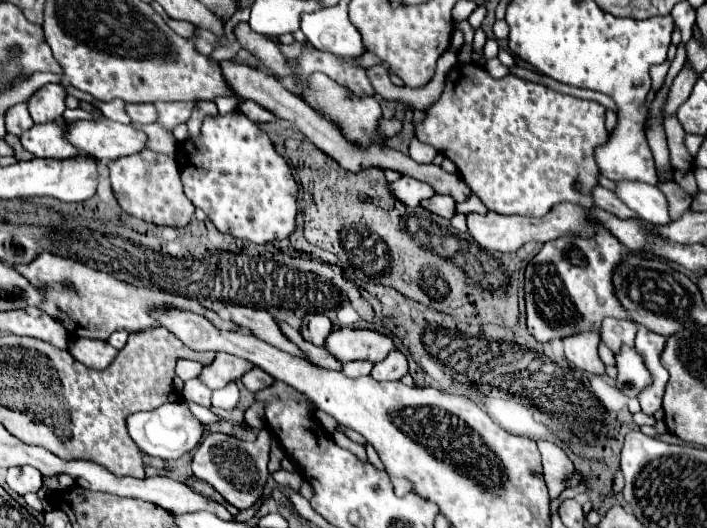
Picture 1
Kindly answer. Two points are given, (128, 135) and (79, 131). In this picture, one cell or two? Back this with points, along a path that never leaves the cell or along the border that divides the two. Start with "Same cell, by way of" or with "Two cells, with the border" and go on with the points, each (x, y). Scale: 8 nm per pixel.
Same cell, by way of (103, 132)

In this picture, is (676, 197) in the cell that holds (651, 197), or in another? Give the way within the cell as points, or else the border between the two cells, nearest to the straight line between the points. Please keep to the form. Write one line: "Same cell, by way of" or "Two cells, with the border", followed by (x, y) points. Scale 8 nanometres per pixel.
Two cells, with the border (657, 186), (661, 190), (661, 193), (663, 193), (663, 195), (665, 195), (665, 197), (667, 198), (669, 217), (672, 220)

